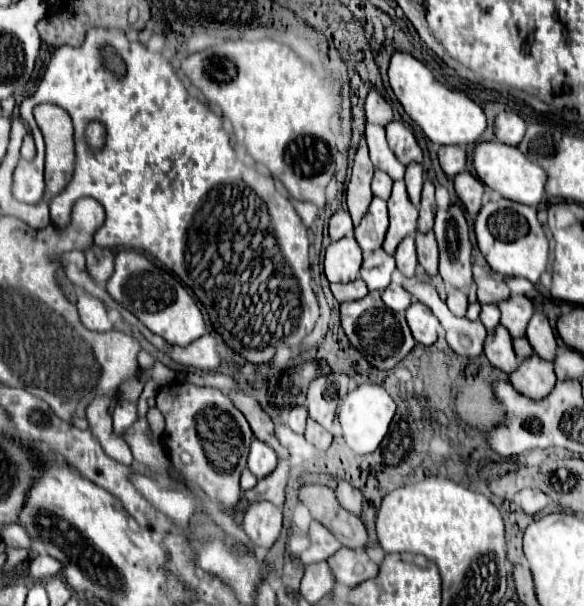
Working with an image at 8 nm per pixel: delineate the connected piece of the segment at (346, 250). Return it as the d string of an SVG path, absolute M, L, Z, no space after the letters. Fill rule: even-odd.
M353 236L331 242L325 252L325 276L329 282L351 282L360 278L362 251Z

